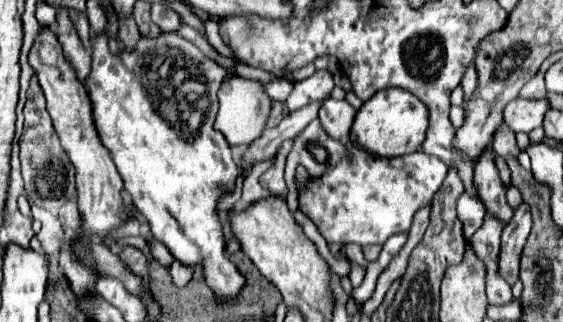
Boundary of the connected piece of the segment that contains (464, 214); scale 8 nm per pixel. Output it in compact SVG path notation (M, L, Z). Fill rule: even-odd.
M459 196L457 200L457 216L459 220L463 222L463 232L465 232L465 238L471 238L473 232L481 226L481 220L483 220L483 204L479 204L479 200L471 198L471 196Z

